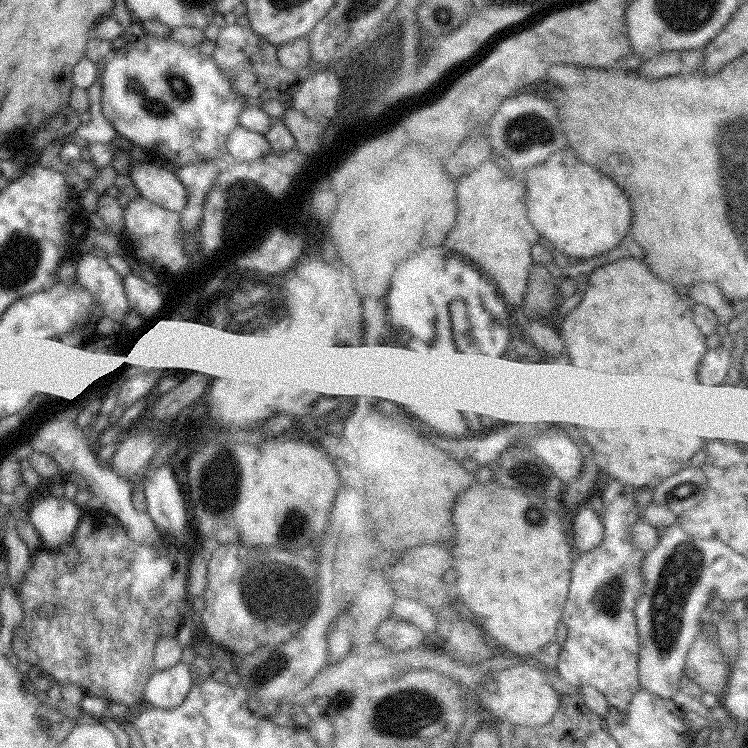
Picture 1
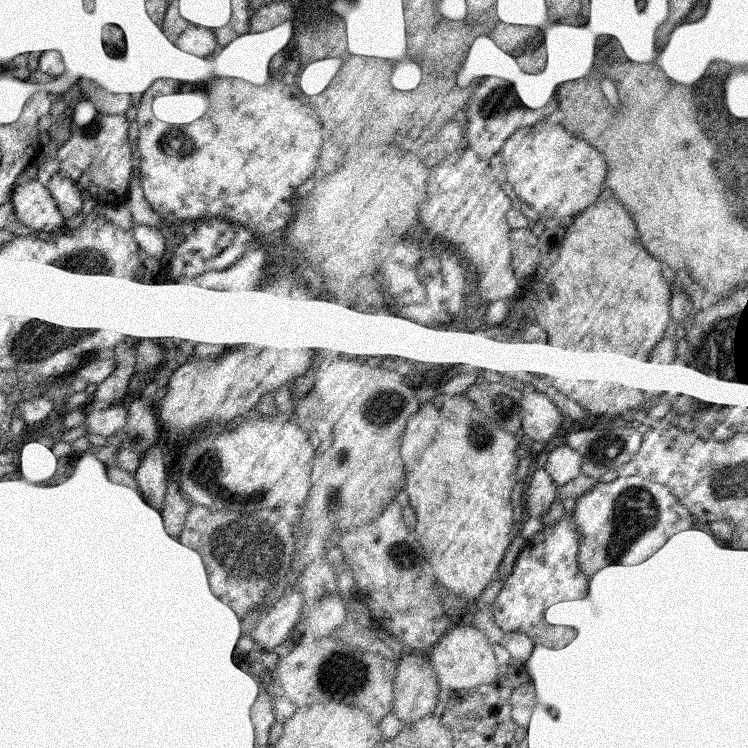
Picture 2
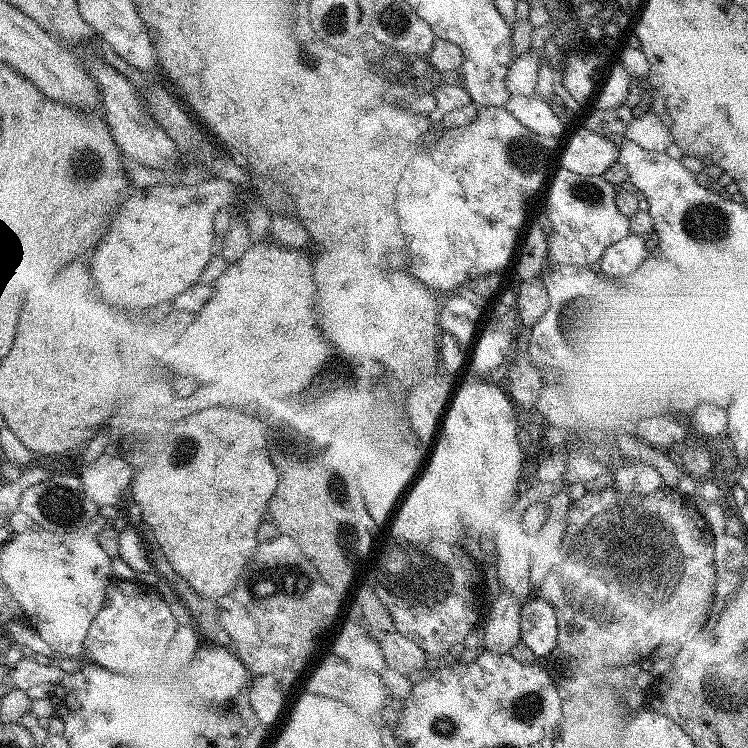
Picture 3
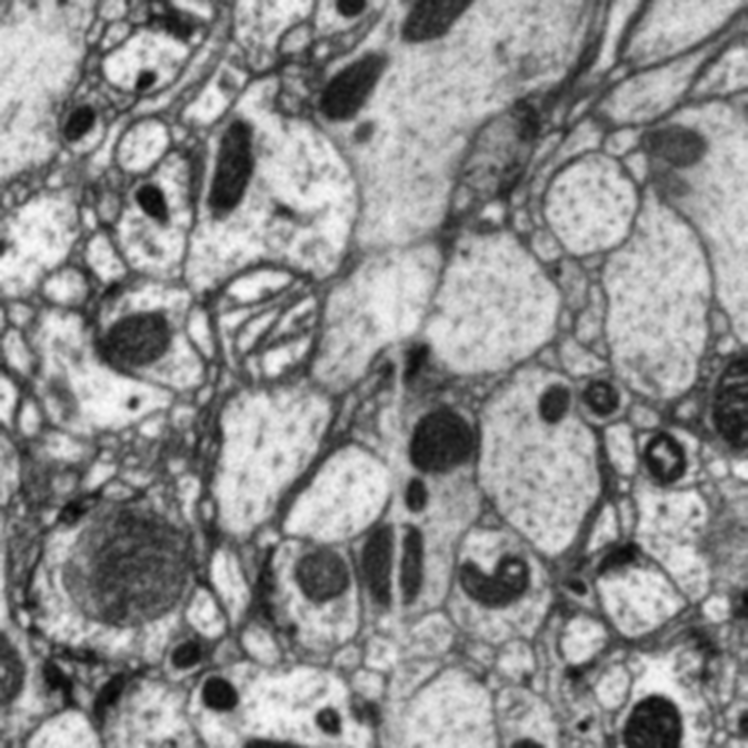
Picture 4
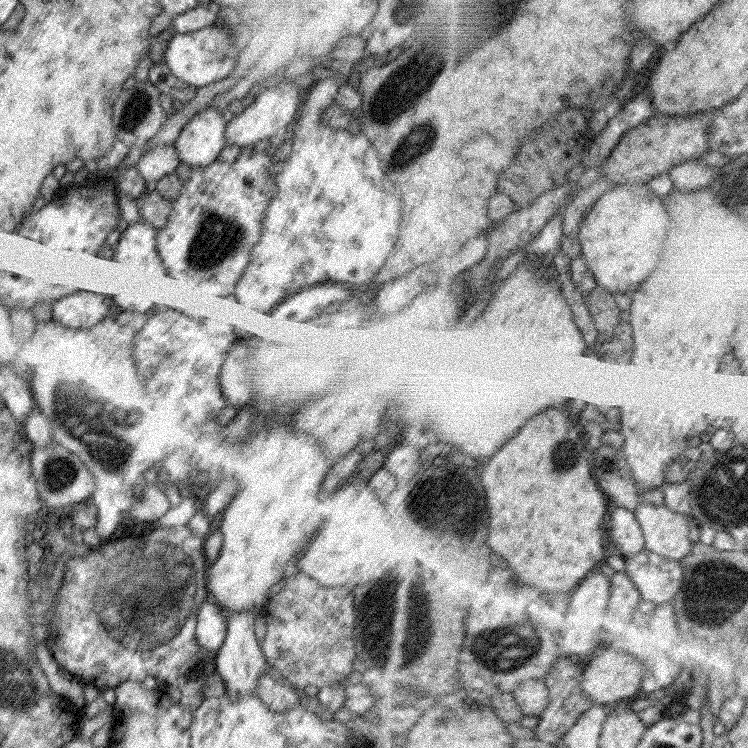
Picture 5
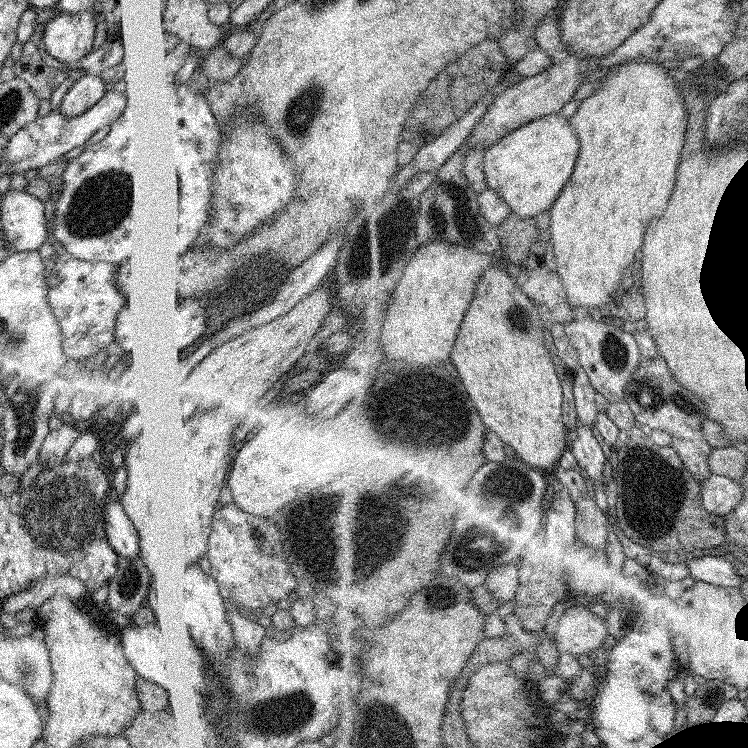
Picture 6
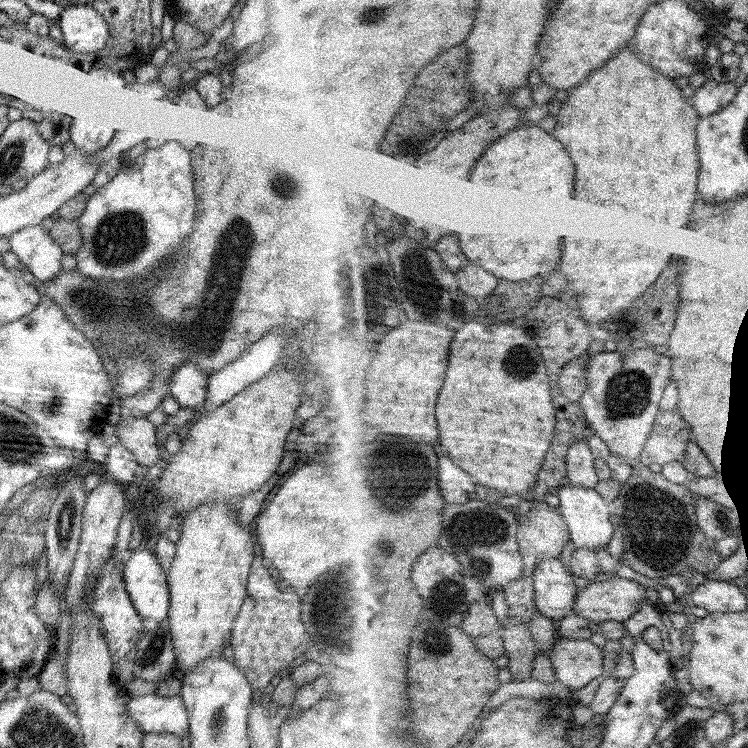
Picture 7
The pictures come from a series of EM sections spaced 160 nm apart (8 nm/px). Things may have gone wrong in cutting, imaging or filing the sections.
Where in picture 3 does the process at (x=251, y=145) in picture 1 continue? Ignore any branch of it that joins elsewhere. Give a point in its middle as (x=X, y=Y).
(x=534, y=114)

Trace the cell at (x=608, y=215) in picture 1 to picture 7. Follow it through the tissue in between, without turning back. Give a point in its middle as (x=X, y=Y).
(x=524, y=184)

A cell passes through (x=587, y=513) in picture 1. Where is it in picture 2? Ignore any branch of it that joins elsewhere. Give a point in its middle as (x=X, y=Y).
(x=542, y=493)

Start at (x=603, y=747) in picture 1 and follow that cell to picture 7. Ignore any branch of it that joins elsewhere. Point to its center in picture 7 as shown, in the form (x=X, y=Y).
(x=578, y=661)

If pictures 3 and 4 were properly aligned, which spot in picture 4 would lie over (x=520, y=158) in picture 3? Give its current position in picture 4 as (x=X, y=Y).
(x=239, y=143)

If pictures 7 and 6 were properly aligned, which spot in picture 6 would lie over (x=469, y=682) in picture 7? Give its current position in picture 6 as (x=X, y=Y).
(x=469, y=631)

